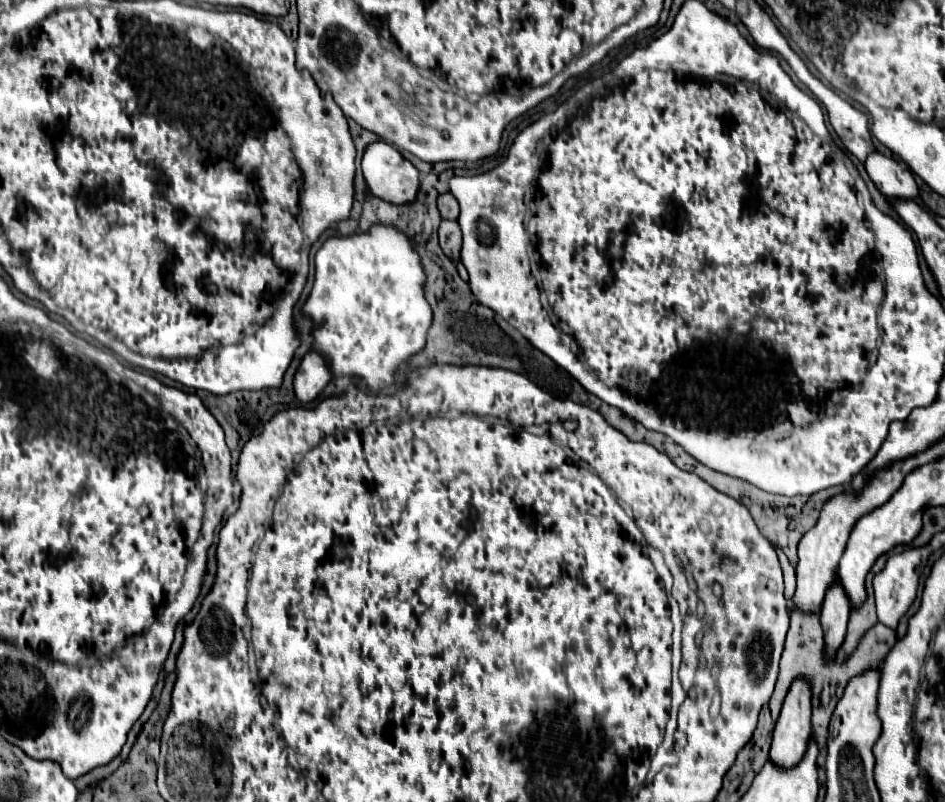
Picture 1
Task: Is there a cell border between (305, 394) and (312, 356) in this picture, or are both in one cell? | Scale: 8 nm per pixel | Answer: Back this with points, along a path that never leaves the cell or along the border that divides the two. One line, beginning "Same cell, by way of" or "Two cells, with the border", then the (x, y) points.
Same cell, by way of (307, 387)

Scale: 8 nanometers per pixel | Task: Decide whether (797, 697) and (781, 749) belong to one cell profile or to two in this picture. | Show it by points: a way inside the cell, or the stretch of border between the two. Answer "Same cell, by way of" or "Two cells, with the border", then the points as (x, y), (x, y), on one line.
Same cell, by way of (794, 705)

